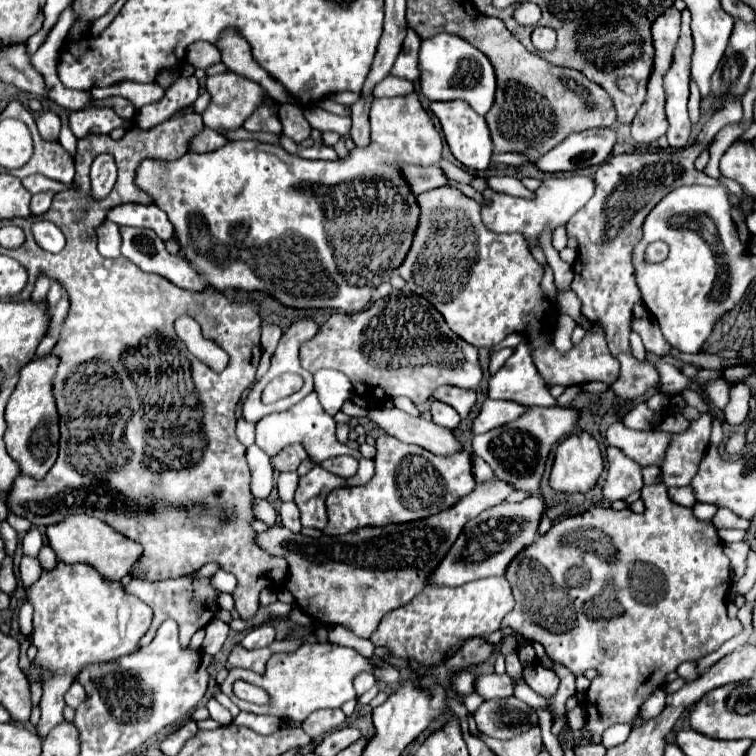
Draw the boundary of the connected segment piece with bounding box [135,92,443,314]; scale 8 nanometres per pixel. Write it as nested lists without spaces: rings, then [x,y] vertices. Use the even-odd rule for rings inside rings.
[[[415,92],[409,94],[409,96],[397,96],[397,98],[375,98],[373,104],[371,104],[371,112],[369,112],[369,124],[371,124],[371,146],[355,148],[349,152],[345,159],[339,158],[336,161],[303,160],[299,156],[287,154],[281,146],[261,144],[261,142],[255,142],[255,140],[237,140],[237,142],[231,142],[231,144],[227,144],[219,150],[213,150],[213,152],[205,152],[205,154],[189,152],[189,154],[185,154],[185,156],[181,156],[179,160],[173,160],[173,162],[147,158],[139,164],[135,182],[143,192],[147,192],[153,198],[153,202],[161,210],[167,212],[169,222],[175,228],[175,238],[177,238],[177,242],[181,246],[181,252],[185,254],[187,262],[217,292],[221,292],[221,294],[227,294],[227,290],[265,292],[287,308],[297,308],[297,310],[329,308],[329,310],[345,310],[345,312],[353,314],[353,312],[361,312],[361,310],[369,308],[371,302],[373,302],[371,294],[379,284],[383,284],[383,280],[387,276],[387,270],[395,270],[403,264],[403,260],[407,258],[407,252],[413,244],[415,230],[419,226],[417,196],[413,196],[409,192],[409,184],[403,176],[403,170],[397,170],[397,168],[407,166],[407,164],[415,164],[415,166],[439,164],[441,152],[443,152],[443,142],[441,142],[429,114],[423,110],[423,106],[421,106]]]

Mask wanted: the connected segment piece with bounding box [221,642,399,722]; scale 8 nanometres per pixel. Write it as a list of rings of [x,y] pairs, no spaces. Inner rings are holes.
[[[327,642],[327,644],[301,644],[301,648],[297,648],[295,652],[273,654],[267,662],[265,674],[255,674],[251,670],[233,668],[233,670],[229,670],[225,682],[221,684],[221,692],[225,692],[231,698],[231,702],[239,706],[239,710],[253,712],[253,714],[269,714],[269,716],[277,716],[281,720],[305,722],[305,718],[315,710],[339,708],[343,702],[355,698],[353,678],[361,672],[373,674],[377,682],[393,682],[393,684],[399,682],[399,670],[397,668],[379,668],[369,658],[361,656],[355,650],[341,648],[337,644]],[[235,680],[245,680],[249,684],[261,686],[263,690],[269,692],[271,704],[269,706],[257,706],[251,702],[237,700],[237,696],[233,694],[233,682]]]

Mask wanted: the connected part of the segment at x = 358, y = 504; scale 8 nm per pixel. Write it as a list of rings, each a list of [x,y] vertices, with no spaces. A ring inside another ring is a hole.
[[[379,436],[375,456],[375,476],[357,488],[337,488],[327,498],[327,536],[345,534],[363,526],[387,526],[421,520],[455,506],[465,494],[475,490],[471,456],[465,450],[451,456],[435,456],[425,448],[409,446],[395,436]]]

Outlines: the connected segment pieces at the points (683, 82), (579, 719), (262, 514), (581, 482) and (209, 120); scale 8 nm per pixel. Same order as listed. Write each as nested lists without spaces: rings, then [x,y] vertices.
[[[689,10],[681,12],[681,34],[677,46],[673,50],[673,62],[663,78],[665,82],[665,114],[667,114],[667,140],[671,148],[685,148],[689,140],[689,114],[687,114],[687,100],[689,100],[689,58],[693,52],[693,40],[689,30]]]
[[[578,704],[567,714],[568,726],[574,731],[581,729],[586,721],[586,713],[581,704]]]
[[[255,498],[255,502],[253,502],[253,514],[255,514],[257,520],[265,522],[267,526],[275,526],[277,524],[277,512],[275,512],[273,504],[267,502],[267,500]]]
[[[573,432],[555,452],[549,486],[565,494],[587,494],[601,472],[603,456],[597,440],[587,432]]]
[[[231,70],[223,72],[223,74],[215,74],[207,78],[207,92],[211,96],[209,106],[203,112],[203,122],[207,128],[213,130],[237,130],[243,126],[243,122],[259,108],[267,102],[267,92],[265,88],[261,88],[261,84],[257,84],[255,80],[243,78]]]

